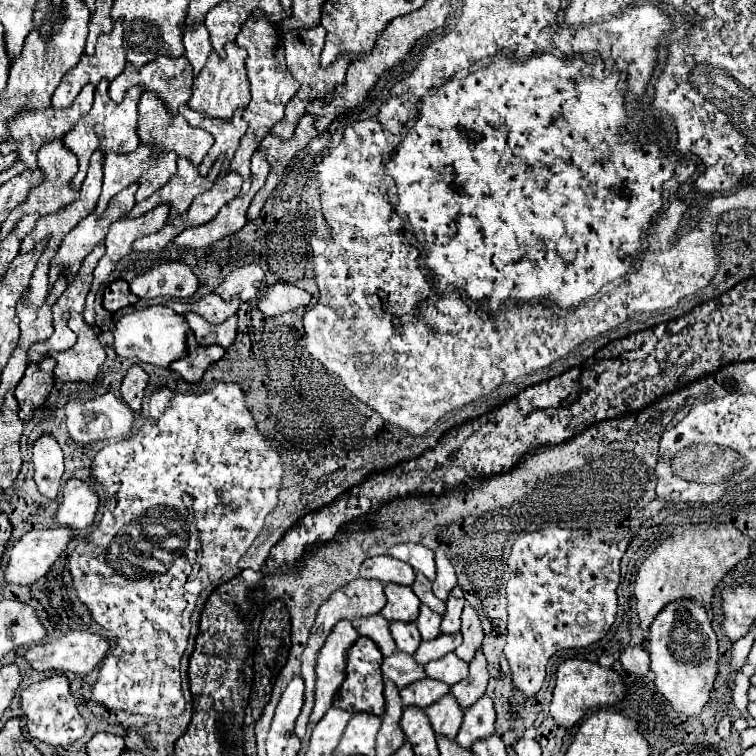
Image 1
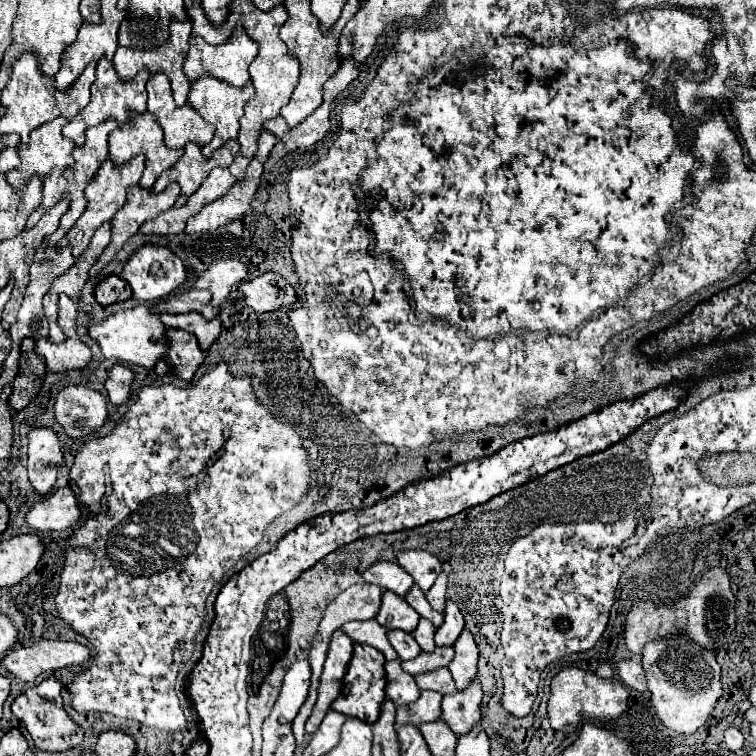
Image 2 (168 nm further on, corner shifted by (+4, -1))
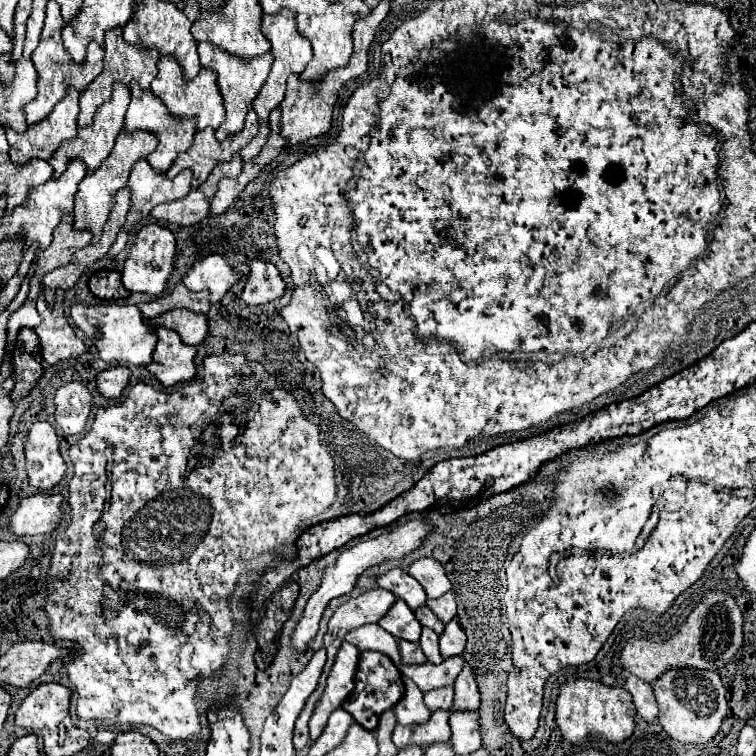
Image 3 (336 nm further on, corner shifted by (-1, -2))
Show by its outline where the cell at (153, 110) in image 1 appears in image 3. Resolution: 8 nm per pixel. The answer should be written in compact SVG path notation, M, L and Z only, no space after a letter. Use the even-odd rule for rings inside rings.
M161 56L157 68L159 68L159 74L151 84L151 92L163 100L163 104L169 108L173 116L195 118L197 130L203 130L207 126L217 130L221 126L221 122L225 120L225 106L223 106L223 96L217 88L217 74L213 70L201 66L201 72L193 80L185 80L183 70L177 64L175 56Z

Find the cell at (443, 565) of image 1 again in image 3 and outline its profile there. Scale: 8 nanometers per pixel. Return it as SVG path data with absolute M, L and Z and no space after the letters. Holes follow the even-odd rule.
M447 592L445 596L441 596L441 598L437 598L437 600L427 600L427 606L433 610L433 614L435 614L443 624L447 624L449 620L453 620L455 614L457 614L457 604L455 604L453 592Z

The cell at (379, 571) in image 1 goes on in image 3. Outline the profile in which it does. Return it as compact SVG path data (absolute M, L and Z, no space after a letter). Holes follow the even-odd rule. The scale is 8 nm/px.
M393 568L385 574L381 574L377 578L377 584L389 592L393 592L397 598L405 600L405 604L411 608L411 610L417 610L421 606L425 606L425 590L423 586L413 578L409 576L405 570L401 568Z

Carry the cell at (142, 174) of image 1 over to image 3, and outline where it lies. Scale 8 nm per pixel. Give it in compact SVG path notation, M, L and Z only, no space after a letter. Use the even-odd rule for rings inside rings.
M135 80L129 84L129 88L131 88L131 104L129 104L129 110L125 116L125 126L127 126L127 130L151 130L157 134L159 146L155 148L155 152L149 154L149 164L153 164L153 168L157 168L161 172L167 172L171 168L173 160L177 158L177 154L185 152L189 148L189 144L193 142L197 122L179 120L179 118L171 116L167 106L151 90L143 90Z

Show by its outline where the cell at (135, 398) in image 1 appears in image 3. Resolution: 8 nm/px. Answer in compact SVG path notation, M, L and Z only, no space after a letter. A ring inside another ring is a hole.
M123 366L109 368L95 376L97 392L105 398L117 398L123 392L123 388L127 386L127 382L129 382L129 370Z

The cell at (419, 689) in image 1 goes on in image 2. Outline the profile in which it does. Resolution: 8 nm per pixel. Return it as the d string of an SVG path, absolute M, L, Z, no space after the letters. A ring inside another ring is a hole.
M422 691L420 697L416 699L416 703L398 707L396 725L404 725L404 723L420 725L420 723L426 723L426 721L436 721L442 715L440 701L442 701L440 693L436 693L436 691Z

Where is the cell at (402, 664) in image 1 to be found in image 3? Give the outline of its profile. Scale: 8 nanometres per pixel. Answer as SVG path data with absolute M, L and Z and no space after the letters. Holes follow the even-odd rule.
M405 678L405 696L395 704L393 712L397 716L397 724L401 726L415 726L415 724L425 724L425 720L431 718L429 708L425 708L423 694L421 690L413 684L413 680Z

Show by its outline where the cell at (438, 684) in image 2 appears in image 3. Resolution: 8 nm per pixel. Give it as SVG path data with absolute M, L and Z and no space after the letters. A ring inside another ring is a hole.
M437 688L425 694L425 704L431 712L435 710L449 710L453 706L453 688Z

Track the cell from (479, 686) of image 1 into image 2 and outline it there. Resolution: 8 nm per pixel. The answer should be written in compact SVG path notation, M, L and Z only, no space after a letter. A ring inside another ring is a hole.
M472 679L472 683L466 689L456 691L452 695L444 695L444 699L442 699L442 719L450 725L450 729L456 735L464 735L464 733L468 733L472 729L472 725L476 721L480 721L480 703L482 703L480 681L478 679Z

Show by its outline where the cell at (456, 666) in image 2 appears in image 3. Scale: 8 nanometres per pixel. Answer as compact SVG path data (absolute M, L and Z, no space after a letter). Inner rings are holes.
M465 664L461 676L455 682L455 700L449 712L459 712L459 710L467 710L467 712L475 712L479 708L479 690L477 690L477 682L473 678L471 668Z

